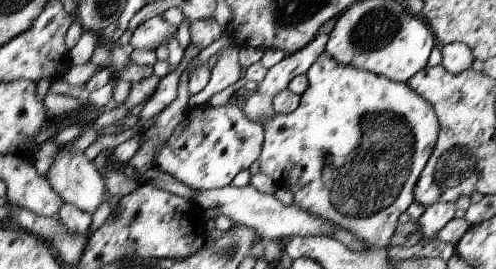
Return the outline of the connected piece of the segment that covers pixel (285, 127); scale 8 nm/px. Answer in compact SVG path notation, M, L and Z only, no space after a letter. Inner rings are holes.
M327 52L317 56L317 60L313 62L305 76L308 79L308 88L302 95L297 110L291 114L277 113L277 116L267 120L267 124L263 127L265 134L263 148L259 156L259 170L272 178L278 187L289 186L294 197L293 203L299 208L303 208L315 216L319 214L321 218L327 218L329 222L335 222L343 229L348 229L352 234L355 234L357 241L365 242L367 246L394 252L393 236L395 236L399 218L414 202L415 184L419 181L419 176L425 169L440 134L440 123L433 106L425 98L422 98L421 94L417 94L411 86L407 86L405 82L393 82L387 76L359 70L355 66L343 66L337 60L330 58Z

